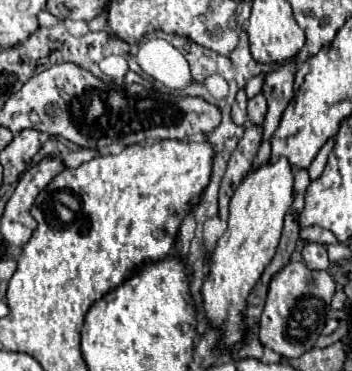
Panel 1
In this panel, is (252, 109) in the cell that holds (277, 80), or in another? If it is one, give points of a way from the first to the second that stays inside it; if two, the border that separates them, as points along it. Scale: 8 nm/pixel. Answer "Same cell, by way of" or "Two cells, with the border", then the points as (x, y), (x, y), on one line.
Two cells, with the border (262, 92), (265, 95), (268, 106), (268, 112), (265, 116), (265, 121), (262, 125)

